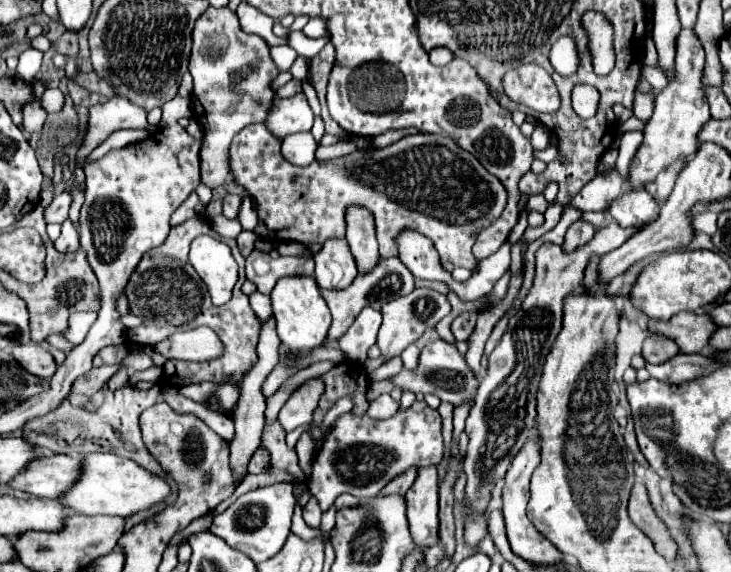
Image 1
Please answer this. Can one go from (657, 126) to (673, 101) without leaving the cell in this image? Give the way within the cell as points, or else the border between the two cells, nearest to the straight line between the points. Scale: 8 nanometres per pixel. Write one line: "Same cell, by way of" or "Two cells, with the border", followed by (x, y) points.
Same cell, by way of (673, 117)

